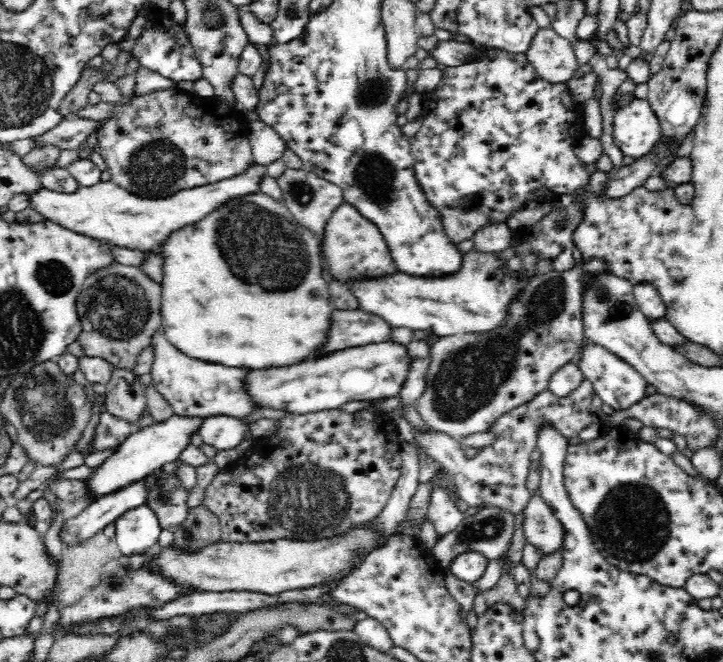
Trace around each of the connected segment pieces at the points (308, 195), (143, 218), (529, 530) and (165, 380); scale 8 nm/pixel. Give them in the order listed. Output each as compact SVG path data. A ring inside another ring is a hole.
M286 167L279 175L278 178L275 178L276 184L278 185L280 192L282 192L282 201L286 206L290 206L290 211L288 211L292 212L290 213L290 216L296 223L309 228L314 234L316 234L316 238L320 240L321 245L322 235L330 215L343 203L342 190L340 187L319 178L313 172L302 168L294 169Z
M254 164L250 170L240 174L241 176L212 185L179 190L164 198L140 198L117 186L110 179L95 186L79 186L74 193L58 193L42 188L30 194L30 207L42 214L46 220L76 234L98 238L130 250L147 251L158 247L173 230L203 219L212 210L223 205L223 202L243 194L259 192L259 183L265 174L265 166Z
M539 489L531 492L531 499L524 508L526 542L538 547L542 554L562 548L565 538L563 523L541 497Z
M161 331L154 334L152 347L154 347L152 384L172 406L174 414L200 416L204 419L220 415L248 419L254 412L261 410L262 407L259 407L247 388L250 369L204 362L186 356L170 344Z

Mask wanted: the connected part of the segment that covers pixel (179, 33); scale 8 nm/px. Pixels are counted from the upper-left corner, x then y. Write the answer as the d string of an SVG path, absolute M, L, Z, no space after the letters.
M170 14L160 18L156 24L148 21L148 26L144 28L143 34L136 38L136 44L131 54L138 58L140 65L144 68L152 69L164 78L176 82L180 80L193 82L203 76L202 65L191 46L185 22L176 22Z

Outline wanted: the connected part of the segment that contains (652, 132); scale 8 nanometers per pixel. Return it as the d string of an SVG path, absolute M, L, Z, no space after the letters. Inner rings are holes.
M636 98L628 106L615 111L613 139L623 156L642 158L658 144L660 138L660 119L647 98Z

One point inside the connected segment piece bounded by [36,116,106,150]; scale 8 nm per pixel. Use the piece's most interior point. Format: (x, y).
(69, 133)

